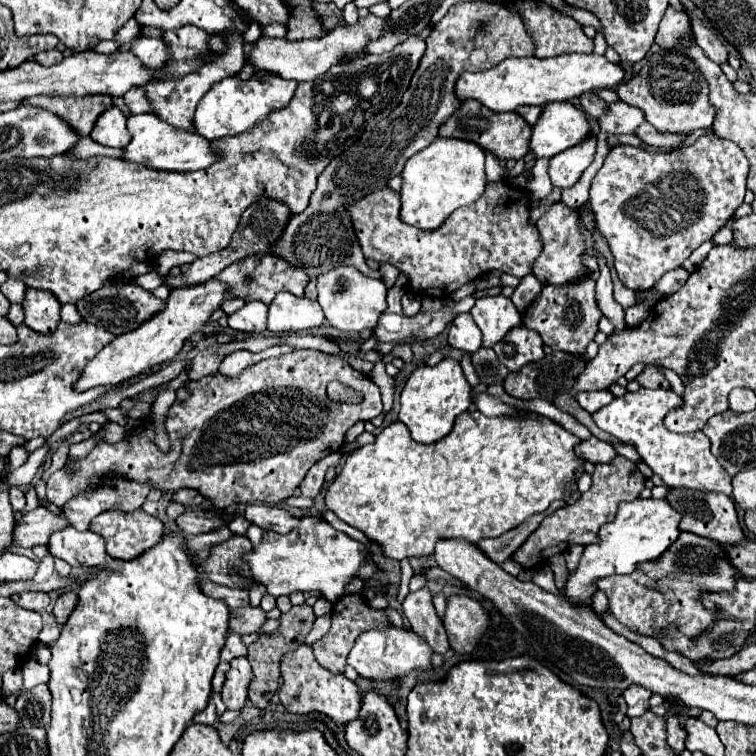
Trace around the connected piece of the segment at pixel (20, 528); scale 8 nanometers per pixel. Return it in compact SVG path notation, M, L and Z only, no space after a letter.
M36 508L32 512L22 514L16 520L16 526L12 532L12 544L22 548L32 548L36 544L46 546L50 534L66 526L68 526L68 520L64 516L56 516L46 508Z

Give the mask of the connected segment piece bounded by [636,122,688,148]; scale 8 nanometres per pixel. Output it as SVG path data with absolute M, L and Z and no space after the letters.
M644 122L640 128L638 128L638 134L636 134L640 140L644 140L646 144L650 146L656 146L656 148L670 148L670 146L678 146L682 144L688 136L674 136L674 134L662 134L658 132L650 122Z

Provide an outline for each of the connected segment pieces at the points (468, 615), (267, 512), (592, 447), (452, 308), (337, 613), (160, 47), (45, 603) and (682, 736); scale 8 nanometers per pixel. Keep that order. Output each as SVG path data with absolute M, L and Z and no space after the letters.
M454 594L446 602L444 626L454 652L472 652L488 628L488 612L470 596Z
M248 504L244 516L260 526L262 530L274 530L278 534L286 534L298 526L298 516L294 516L290 510L284 510L280 506L268 506L268 504Z
M590 438L586 442L580 442L576 446L576 456L594 462L594 464L608 464L610 460L616 458L616 450L614 446L598 440L598 438Z
M400 273L398 282L394 284L394 288L388 290L386 297L388 304L387 310L380 316L378 326L376 326L376 330L374 330L374 336L376 336L378 342L390 342L390 344L392 344L392 342L400 342L400 340L428 340L428 338L434 338L434 336L438 336L438 334L446 328L446 324L448 324L456 314L470 312L470 308L472 308L474 302L476 302L476 296L470 294L470 296L462 298L460 302L446 300L446 302L444 302L444 308L442 308L440 312L418 312L416 316L406 316L406 314L402 312L400 298L402 298L402 294L406 293L407 290L407 279Z
M346 594L332 608L332 628L330 628L330 632L312 646L314 648L314 656L326 670L344 672L346 656L348 656L350 648L354 646L354 640L358 638L358 634L362 634L364 630L370 630L370 628L382 628L386 624L390 624L390 622L388 622L384 610L372 610L372 608L368 608L368 602L362 596Z
M136 38L130 50L134 50L134 56L138 56L146 68L158 68L168 60L164 42L160 38Z
M20 592L20 594L14 594L12 600L26 608L26 610L36 610L36 612L42 612L50 606L50 598L46 592Z
M676 716L668 718L668 746L674 754L680 754L684 750L684 740L686 740L686 730L680 726Z

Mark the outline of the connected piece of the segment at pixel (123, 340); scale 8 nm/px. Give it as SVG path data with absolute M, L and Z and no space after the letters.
M208 280L204 284L186 286L186 288L174 288L166 300L166 308L158 314L154 314L150 320L140 324L136 330L130 330L118 338L114 338L108 346L104 346L98 356L84 368L80 380L74 384L76 390L88 390L102 384L118 384L124 382L140 372L150 370L152 366L160 366L164 362L170 362L184 346L184 342L198 332L204 324L210 322L210 316L222 306L230 290L222 280Z

